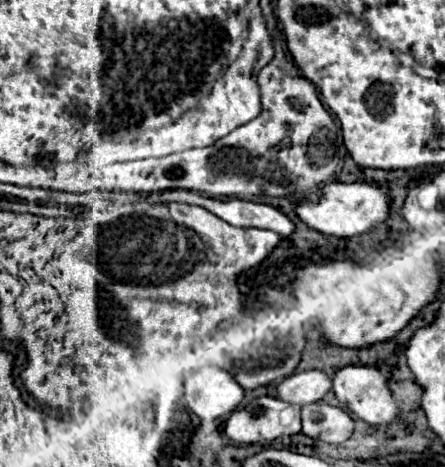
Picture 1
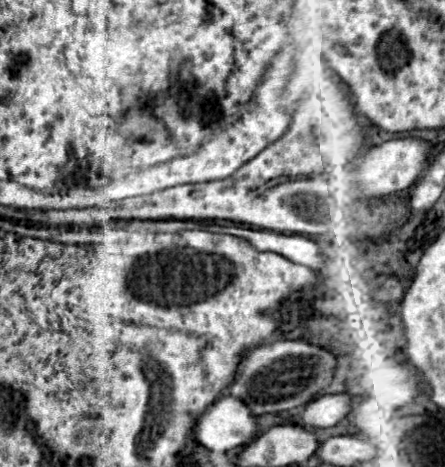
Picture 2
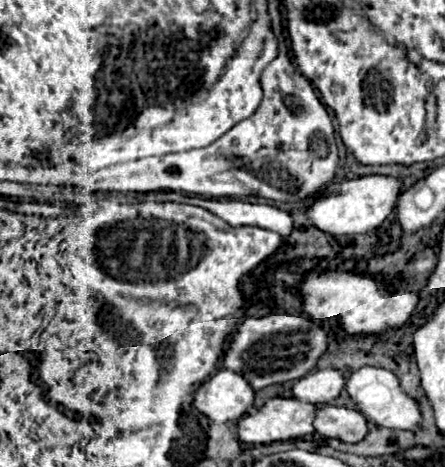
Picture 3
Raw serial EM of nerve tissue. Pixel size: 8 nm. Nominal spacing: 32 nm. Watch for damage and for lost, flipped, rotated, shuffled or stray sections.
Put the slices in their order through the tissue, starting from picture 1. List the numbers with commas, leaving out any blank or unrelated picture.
1, 3, 2

